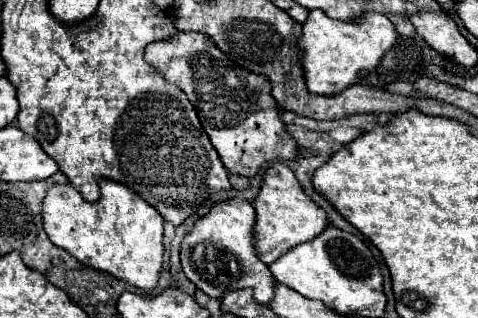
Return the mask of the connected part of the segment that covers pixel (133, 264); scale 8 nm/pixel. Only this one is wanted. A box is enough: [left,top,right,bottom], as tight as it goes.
[42,178,164,292]

